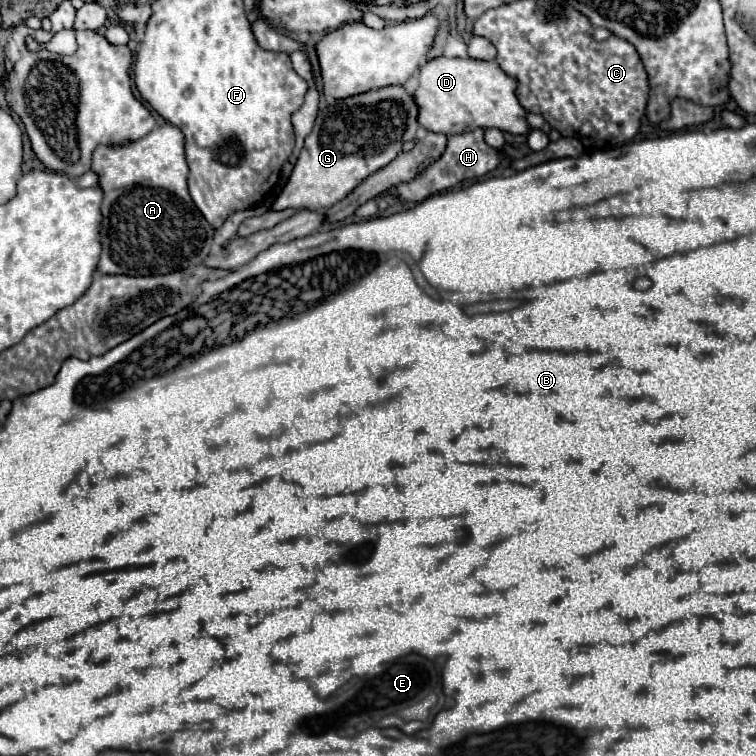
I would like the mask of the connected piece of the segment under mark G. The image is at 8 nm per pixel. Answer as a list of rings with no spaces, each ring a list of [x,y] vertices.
[[[383,86],[337,100],[321,110],[311,134],[305,138],[305,146],[297,158],[289,182],[273,202],[273,210],[321,210],[337,204],[365,178],[387,166],[401,152],[403,142],[415,142],[415,132],[419,128],[417,110],[419,106],[405,86]]]

